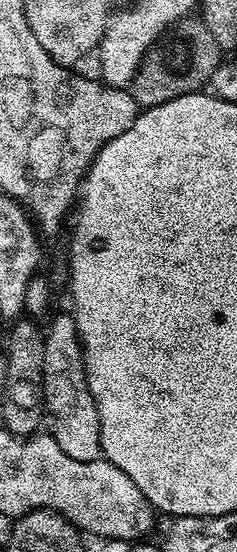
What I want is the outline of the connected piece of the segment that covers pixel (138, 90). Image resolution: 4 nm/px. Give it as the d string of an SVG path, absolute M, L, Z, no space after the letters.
M201 18L178 20L163 33L161 44L148 52L129 85L131 96L140 109L156 108L173 98L200 91L221 63L221 49Z

